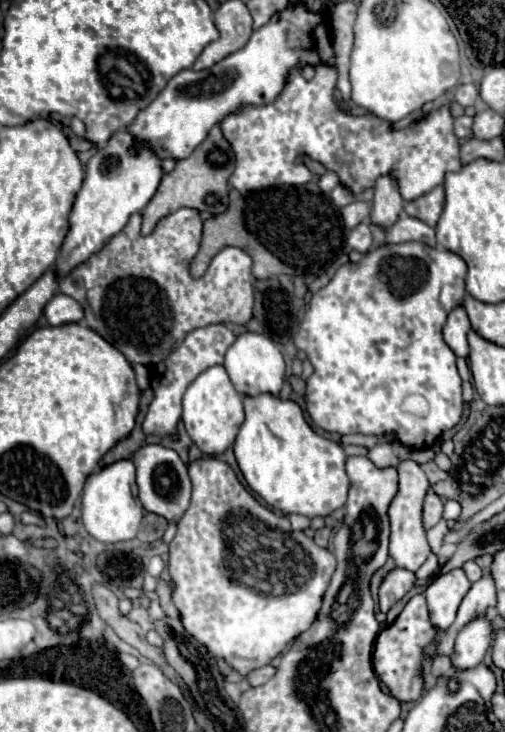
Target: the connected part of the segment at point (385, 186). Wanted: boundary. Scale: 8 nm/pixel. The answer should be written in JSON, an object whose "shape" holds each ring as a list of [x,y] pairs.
{"shape":[[[388,176],[378,178],[374,186],[370,222],[380,226],[382,230],[388,230],[398,220],[402,206],[404,206],[404,200],[400,198],[400,192],[396,190],[396,182],[392,182],[392,178]]]}

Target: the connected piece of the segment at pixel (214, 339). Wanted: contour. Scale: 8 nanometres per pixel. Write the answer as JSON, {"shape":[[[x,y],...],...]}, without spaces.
{"shape":[[[212,324],[206,328],[198,328],[158,366],[150,368],[150,386],[154,390],[154,400],[148,406],[148,414],[144,418],[144,432],[156,434],[156,436],[174,436],[176,424],[182,416],[182,398],[186,388],[196,380],[198,374],[202,374],[206,368],[222,364],[226,350],[236,340],[234,332],[224,324]]]}

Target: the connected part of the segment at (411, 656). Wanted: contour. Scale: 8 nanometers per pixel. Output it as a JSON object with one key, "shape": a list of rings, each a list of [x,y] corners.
{"shape":[[[416,594],[408,600],[404,610],[398,614],[398,618],[380,630],[374,642],[374,654],[372,664],[376,676],[388,686],[390,696],[394,696],[398,702],[416,702],[424,692],[424,678],[422,678],[422,666],[426,662],[424,648],[436,638],[438,628],[430,622],[426,598],[422,594]]]}

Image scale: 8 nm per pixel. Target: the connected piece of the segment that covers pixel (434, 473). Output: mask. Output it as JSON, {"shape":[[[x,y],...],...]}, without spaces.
{"shape":[[[433,461],[422,464],[422,465],[426,465],[425,471],[428,472],[428,479],[429,479],[431,486],[433,486],[434,484],[436,484],[437,482],[439,482],[441,480],[444,480],[444,478],[446,478],[446,476],[448,476],[447,473],[438,469],[438,467],[435,467],[436,464],[434,464]]]}

